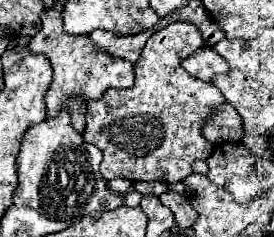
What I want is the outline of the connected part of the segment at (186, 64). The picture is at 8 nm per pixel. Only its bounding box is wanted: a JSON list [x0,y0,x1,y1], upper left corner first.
[181,45,229,83]

